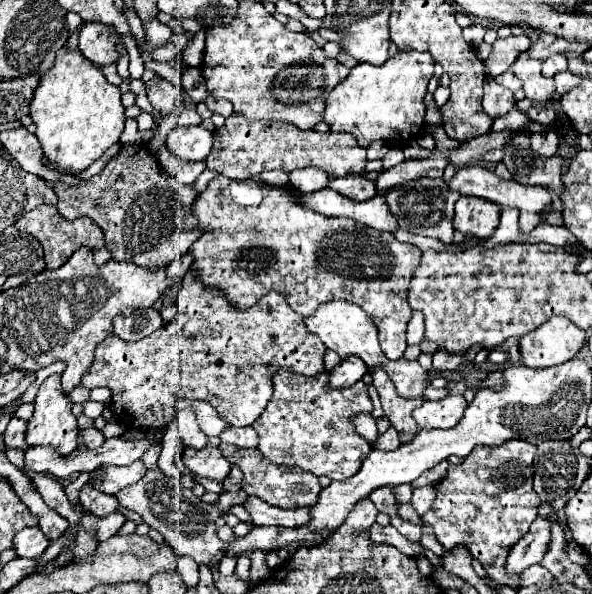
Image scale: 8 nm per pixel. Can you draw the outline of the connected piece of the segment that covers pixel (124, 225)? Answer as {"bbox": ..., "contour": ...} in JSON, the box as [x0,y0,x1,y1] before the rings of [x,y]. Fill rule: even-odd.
{"bbox":[52,143,202,267],"contour":[[[144,143],[120,145],[120,151],[108,159],[102,173],[88,181],[76,185],[54,181],[52,187],[58,195],[58,213],[70,221],[90,217],[104,231],[106,247],[116,261],[132,261],[140,267],[164,267],[188,251],[202,235],[192,215],[194,187],[170,177]]]}

